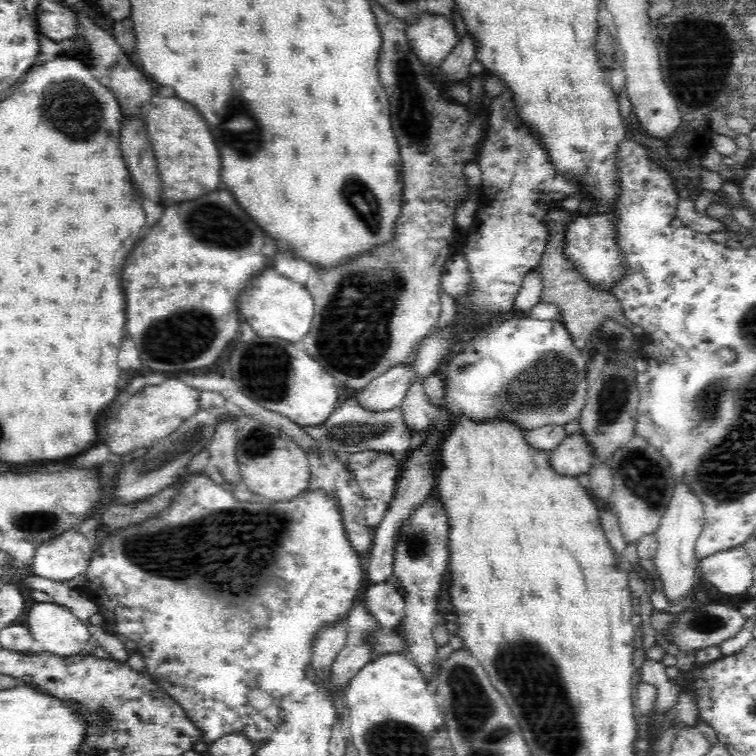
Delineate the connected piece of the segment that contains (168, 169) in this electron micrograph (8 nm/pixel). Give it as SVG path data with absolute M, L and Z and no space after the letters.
M154 96L148 106L150 110L146 112L146 130L162 176L162 202L170 206L174 202L194 200L216 190L220 186L218 148L214 146L212 134L206 122L202 122L202 116L194 110L194 106L182 102L180 98L160 96Z

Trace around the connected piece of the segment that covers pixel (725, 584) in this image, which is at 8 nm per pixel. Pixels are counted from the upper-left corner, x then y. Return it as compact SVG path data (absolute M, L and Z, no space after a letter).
M742 545L722 550L697 563L697 568L706 575L706 580L716 590L731 597L745 597L746 590L753 584L753 566Z

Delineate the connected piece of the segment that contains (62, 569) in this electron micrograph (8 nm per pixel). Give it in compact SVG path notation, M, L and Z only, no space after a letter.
M68 529L35 548L33 572L44 578L73 584L89 565L91 544L88 535Z

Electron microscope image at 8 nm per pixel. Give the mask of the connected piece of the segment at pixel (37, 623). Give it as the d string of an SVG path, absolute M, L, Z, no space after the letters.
M55 602L32 605L26 624L41 650L58 657L81 654L92 637L70 609Z

